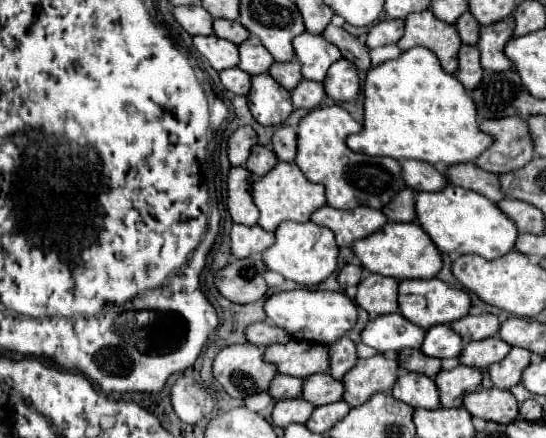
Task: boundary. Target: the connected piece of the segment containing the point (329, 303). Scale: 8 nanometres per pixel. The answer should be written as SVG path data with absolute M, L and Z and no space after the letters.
M295 289L275 293L265 303L267 317L281 329L285 329L291 337L299 341L319 341L323 345L335 343L343 333L355 327L357 323L357 305L341 291L309 291Z

